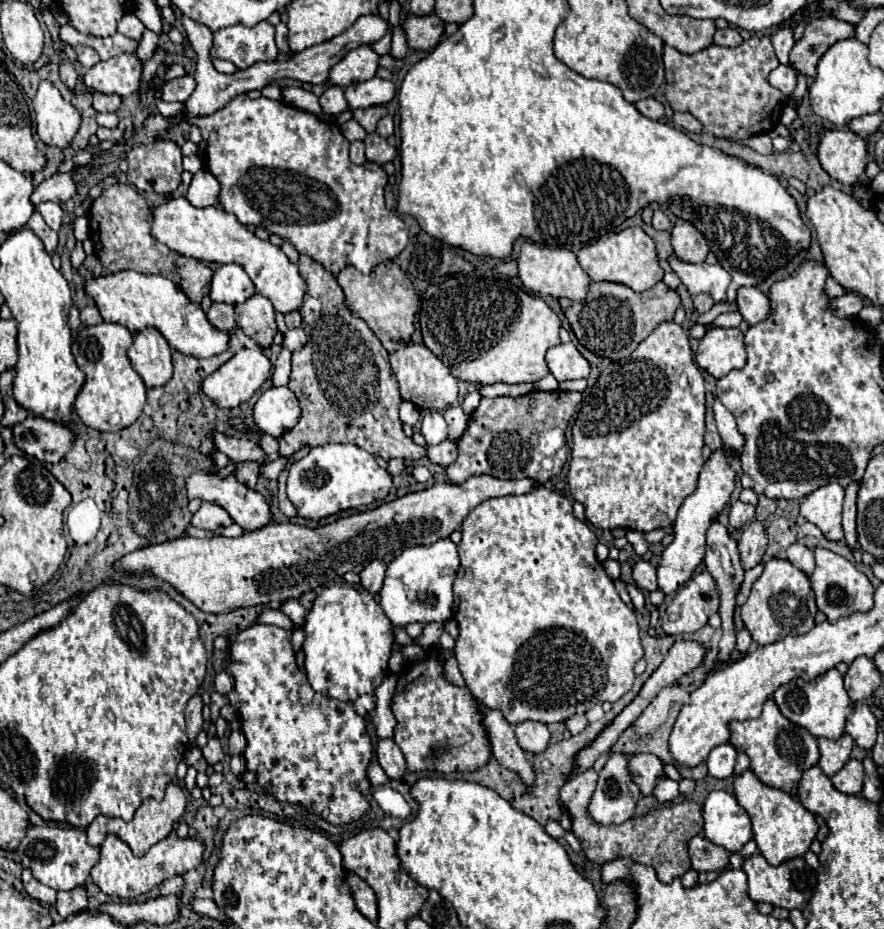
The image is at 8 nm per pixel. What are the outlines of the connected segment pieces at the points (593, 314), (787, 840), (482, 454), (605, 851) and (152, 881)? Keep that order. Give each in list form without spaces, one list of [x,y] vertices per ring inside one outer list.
[[[663,281],[643,293],[619,283],[591,283],[585,301],[559,299],[559,303],[581,345],[585,345],[595,355],[619,361],[629,357],[639,347],[639,343],[657,329],[659,323],[673,321],[673,313],[681,299],[677,291],[669,289]]]
[[[745,771],[735,779],[735,797],[739,805],[749,813],[753,821],[753,833],[755,833],[753,839],[769,865],[777,867],[783,861],[803,857],[809,851],[819,827],[815,815],[809,813],[793,795],[769,787],[761,783],[753,771]]]
[[[531,391],[523,397],[483,397],[469,419],[469,427],[457,441],[459,457],[447,467],[453,483],[461,485],[471,475],[493,475],[499,479],[533,477],[539,483],[555,477],[567,461],[569,447],[565,429],[577,413],[583,395],[577,391]]]
[[[591,767],[571,781],[563,785],[561,789],[561,803],[565,805],[569,817],[571,817],[571,831],[579,839],[583,853],[603,865],[613,859],[631,859],[635,863],[641,863],[645,867],[653,867],[661,883],[671,883],[675,877],[683,877],[691,869],[689,853],[687,853],[687,843],[691,837],[699,835],[703,831],[703,811],[697,803],[689,799],[681,799],[673,805],[661,807],[649,815],[643,817],[633,817],[621,825],[599,825],[587,815],[587,805],[591,801],[591,795],[597,785],[597,771]]]
[[[107,835],[101,845],[101,861],[93,867],[91,879],[109,897],[119,897],[119,899],[131,901],[131,899],[137,899],[139,895],[145,895],[147,891],[155,889],[165,879],[183,875],[183,873],[195,869],[197,865],[201,865],[203,851],[205,851],[205,843],[199,839],[191,839],[191,837],[179,839],[177,835],[169,835],[163,841],[159,841],[157,845],[153,845],[143,857],[135,857],[127,843],[123,843],[115,835]]]

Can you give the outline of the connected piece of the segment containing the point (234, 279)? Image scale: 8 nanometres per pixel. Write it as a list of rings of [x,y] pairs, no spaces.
[[[221,265],[211,281],[211,301],[239,305],[255,295],[255,285],[241,265]]]

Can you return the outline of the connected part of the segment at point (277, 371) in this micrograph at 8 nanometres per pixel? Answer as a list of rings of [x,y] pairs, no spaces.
[[[283,347],[283,351],[279,353],[275,365],[273,365],[273,385],[275,387],[281,387],[281,385],[287,385],[289,383],[289,373],[291,373],[291,351],[287,351]]]

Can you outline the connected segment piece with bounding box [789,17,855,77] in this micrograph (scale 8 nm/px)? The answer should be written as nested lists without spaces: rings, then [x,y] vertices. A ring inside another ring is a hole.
[[[819,17],[813,19],[807,27],[805,33],[799,41],[795,41],[791,53],[789,53],[789,63],[793,69],[801,71],[803,75],[815,77],[815,69],[819,59],[825,55],[825,51],[843,39],[855,37],[855,25],[839,21],[835,17]]]

